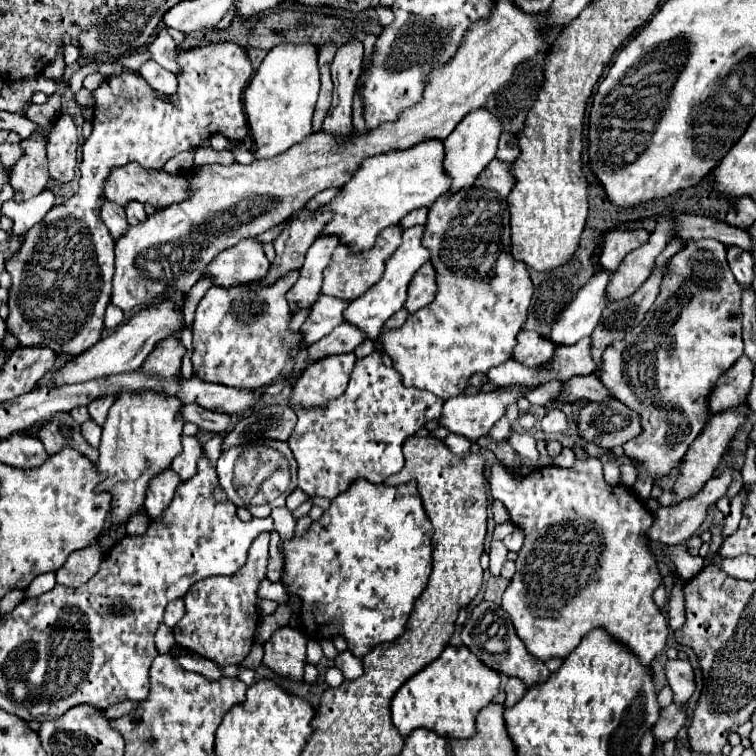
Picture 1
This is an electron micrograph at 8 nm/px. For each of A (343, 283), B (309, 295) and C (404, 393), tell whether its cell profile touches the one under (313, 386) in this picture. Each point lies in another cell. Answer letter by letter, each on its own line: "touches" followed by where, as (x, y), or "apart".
A: apart
B: apart
C: touches (335, 397)

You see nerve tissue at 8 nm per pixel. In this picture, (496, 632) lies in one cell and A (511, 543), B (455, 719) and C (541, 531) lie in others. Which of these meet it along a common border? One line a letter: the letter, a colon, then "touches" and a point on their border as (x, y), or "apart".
A: apart
B: touches (479, 659)
C: touches (519, 636)

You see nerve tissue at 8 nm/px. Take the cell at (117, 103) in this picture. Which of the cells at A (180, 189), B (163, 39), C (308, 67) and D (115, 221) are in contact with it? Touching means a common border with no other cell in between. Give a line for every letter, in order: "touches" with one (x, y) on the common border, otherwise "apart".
A: touches (123, 165)
B: touches (176, 62)
C: touches (243, 105)
D: touches (103, 221)

